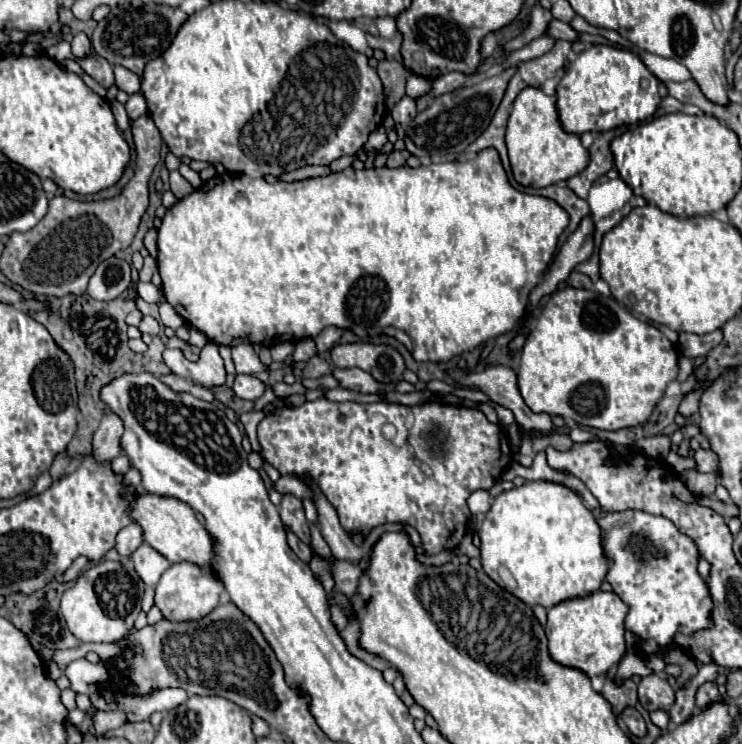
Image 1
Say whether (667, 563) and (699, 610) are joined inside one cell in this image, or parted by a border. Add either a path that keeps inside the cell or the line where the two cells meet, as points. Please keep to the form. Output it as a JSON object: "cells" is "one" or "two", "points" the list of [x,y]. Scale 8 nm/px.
{"cells":"one","points":[[667,589],[683,597],[690,599],[696,612]]}

